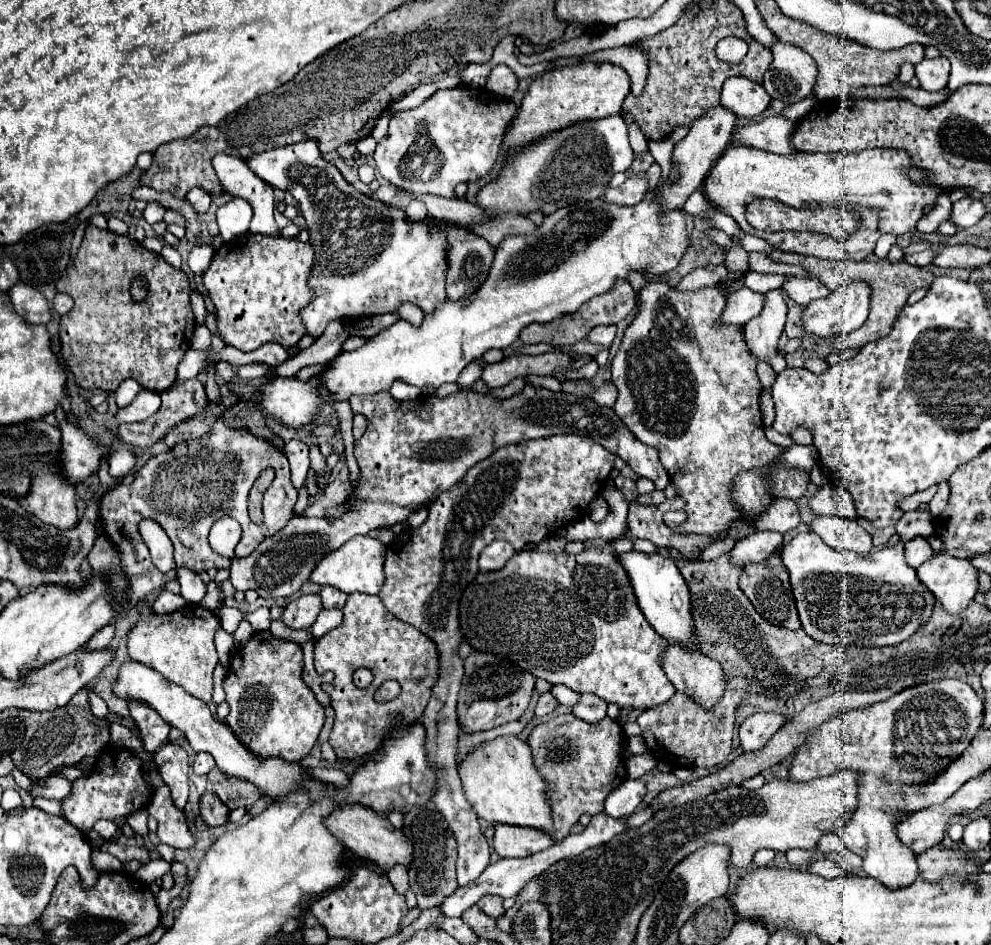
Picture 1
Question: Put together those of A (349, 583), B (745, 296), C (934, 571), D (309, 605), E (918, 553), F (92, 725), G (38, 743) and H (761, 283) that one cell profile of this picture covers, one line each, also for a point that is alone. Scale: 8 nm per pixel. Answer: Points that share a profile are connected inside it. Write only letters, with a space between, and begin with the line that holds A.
A
B
C
D
E
F G
H

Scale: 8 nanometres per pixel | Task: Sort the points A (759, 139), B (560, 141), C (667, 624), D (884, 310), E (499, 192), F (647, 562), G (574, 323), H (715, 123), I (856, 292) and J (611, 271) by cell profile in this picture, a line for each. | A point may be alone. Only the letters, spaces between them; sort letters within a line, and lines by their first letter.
A
B E
C F
D
G
H
I
J

